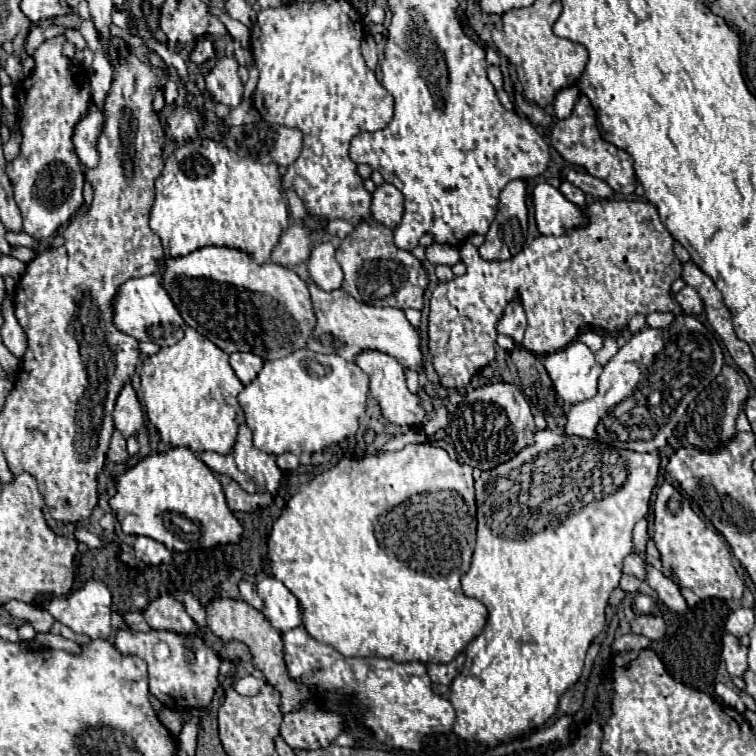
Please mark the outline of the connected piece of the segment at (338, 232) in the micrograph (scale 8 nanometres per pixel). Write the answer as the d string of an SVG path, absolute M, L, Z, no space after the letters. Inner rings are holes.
M332 219L332 221L328 221L328 231L330 231L330 235L336 235L336 237L340 237L340 239L344 239L352 229L354 229L354 227L352 227L348 221L344 221L344 219Z

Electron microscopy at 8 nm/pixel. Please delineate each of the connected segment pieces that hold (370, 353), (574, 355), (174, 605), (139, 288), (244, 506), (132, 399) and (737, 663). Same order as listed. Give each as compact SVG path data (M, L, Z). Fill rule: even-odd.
M366 349L356 355L356 365L370 377L370 393L380 403L382 415L390 423L396 423L400 427L418 427L422 423L426 413L420 405L420 399L408 391L406 379L404 379L404 369L392 355L382 353L382 351L374 351L374 349Z
M574 341L562 351L544 355L544 367L556 393L568 405L576 405L596 395L602 365L596 363L594 353L582 341Z
M162 595L162 599L154 599L154 603L150 603L150 607L146 607L146 611L142 611L142 615L150 623L152 629L166 629L166 631L176 631L176 633L198 633L198 635L204 635L202 631L198 631L196 623L186 613L184 605L178 603L172 595Z
M160 275L128 279L126 283L122 283L118 287L116 297L112 299L112 313L118 331L134 337L136 341L150 341L164 347L164 345L174 345L184 337L186 323L180 317L168 293L164 291L164 287L160 285Z
M218 475L218 481L222 483L230 511L256 511L256 509L265 508L273 502L273 496L270 493L246 493L228 475Z
M128 383L122 387L118 399L116 399L116 407L114 407L114 425L116 429L124 435L136 435L142 425L144 425L144 413L142 413L142 405L136 397L134 387Z
M724 633L722 637L722 657L726 661L726 667L728 667L728 673L732 677L742 677L744 671L748 669L748 647L744 647L738 637L730 635L730 633Z

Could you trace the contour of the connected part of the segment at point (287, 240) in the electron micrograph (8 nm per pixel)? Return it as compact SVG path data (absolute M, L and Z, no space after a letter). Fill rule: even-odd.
M302 223L290 225L282 235L280 243L272 251L272 261L284 267L292 267L308 261L310 257L310 231Z

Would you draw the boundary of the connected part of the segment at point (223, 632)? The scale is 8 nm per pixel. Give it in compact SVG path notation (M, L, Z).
M212 599L206 607L206 623L208 627L212 629L214 635L218 635L220 639L224 641L242 641L250 653L252 653L252 661L256 665L256 669L260 669L266 677L266 681L276 689L280 691L280 711L282 715L290 713L290 711L298 711L300 705L312 697L312 693L308 691L308 687L304 685L298 685L294 683L288 673L286 673L286 665L284 665L284 659L282 659L282 637L280 633L262 617L262 613L254 607L250 607L248 603L240 601L240 599Z

